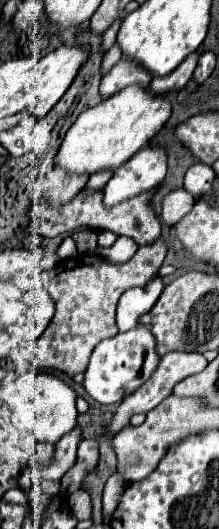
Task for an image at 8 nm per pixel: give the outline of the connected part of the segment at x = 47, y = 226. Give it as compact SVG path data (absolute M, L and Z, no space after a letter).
M102 188L96 192L86 192L82 190L80 194L76 194L70 204L48 204L44 198L36 200L30 208L28 208L28 216L32 222L38 224L38 234L44 238L54 238L58 234L64 232L72 232L78 228L92 228L92 230L110 230L116 236L130 236L132 240L136 240L136 244L146 246L150 242L154 242L160 236L160 220L152 208L152 198L156 194L158 188L154 188L152 192L144 192L144 196L134 196L132 200L124 200L124 204L116 204L116 208L104 208L102 202Z

